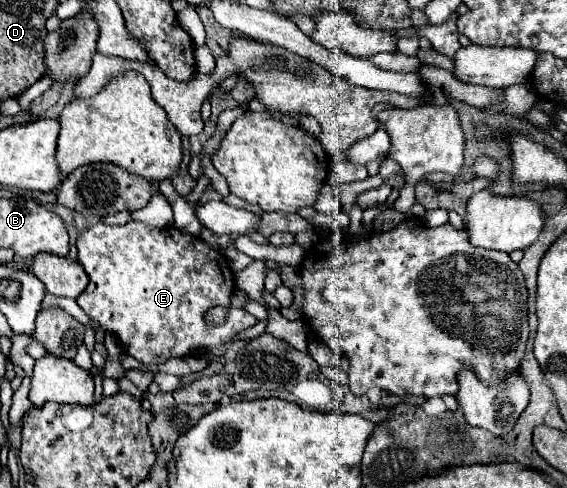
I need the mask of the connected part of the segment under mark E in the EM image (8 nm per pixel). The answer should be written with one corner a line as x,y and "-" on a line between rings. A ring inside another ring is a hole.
97,222
77,238
79,264
89,276
89,286
77,298
79,308
95,322
99,322
107,332
115,336
121,344
123,352
133,356
145,366
163,364
169,358
195,356
205,350
217,348
233,340
241,330
257,324
257,318
249,314
245,308
235,308
231,304
233,294
233,274
223,256
223,266
219,264
219,254
207,246
201,238
181,234
179,230
167,228
151,228
141,222
127,222
125,226
109,226
105,222
-
221,306
227,308
223,324
209,324
205,320
207,310

